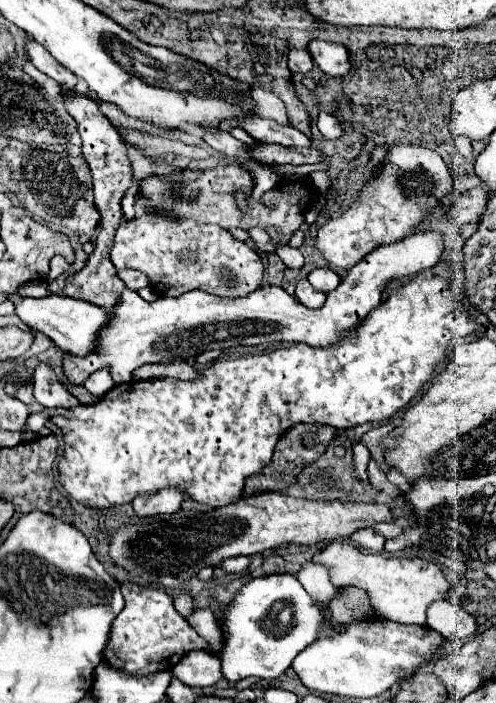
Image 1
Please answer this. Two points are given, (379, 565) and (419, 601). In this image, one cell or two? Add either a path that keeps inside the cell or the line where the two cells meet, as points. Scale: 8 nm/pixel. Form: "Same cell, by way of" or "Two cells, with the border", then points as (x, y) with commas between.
Same cell, by way of (395, 588)

